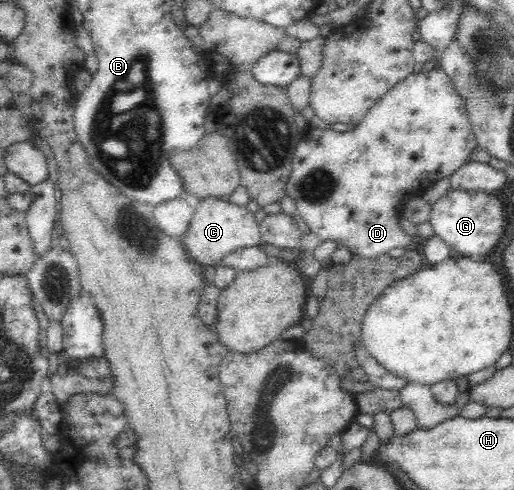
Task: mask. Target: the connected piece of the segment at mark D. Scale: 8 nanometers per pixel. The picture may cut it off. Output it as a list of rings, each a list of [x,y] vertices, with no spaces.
[[[432,69],[430,71],[419,71],[417,74],[409,74],[404,80],[395,84],[384,96],[380,97],[375,107],[372,107],[364,118],[352,128],[348,128],[344,132],[335,132],[332,129],[322,129],[318,127],[309,127],[300,138],[292,158],[292,168],[290,177],[285,187],[285,195],[290,197],[296,203],[296,213],[302,217],[308,226],[308,232],[316,235],[325,243],[327,241],[335,242],[337,247],[346,247],[353,256],[362,256],[369,260],[378,260],[382,256],[389,256],[393,249],[411,248],[417,242],[413,240],[407,232],[400,226],[401,211],[403,206],[414,198],[421,197],[425,194],[428,188],[432,188],[442,177],[450,177],[456,169],[459,169],[463,164],[470,162],[470,155],[474,148],[477,147],[477,138],[471,129],[471,124],[468,118],[468,113],[465,107],[464,99],[458,94],[456,87],[450,77],[442,70]]]

